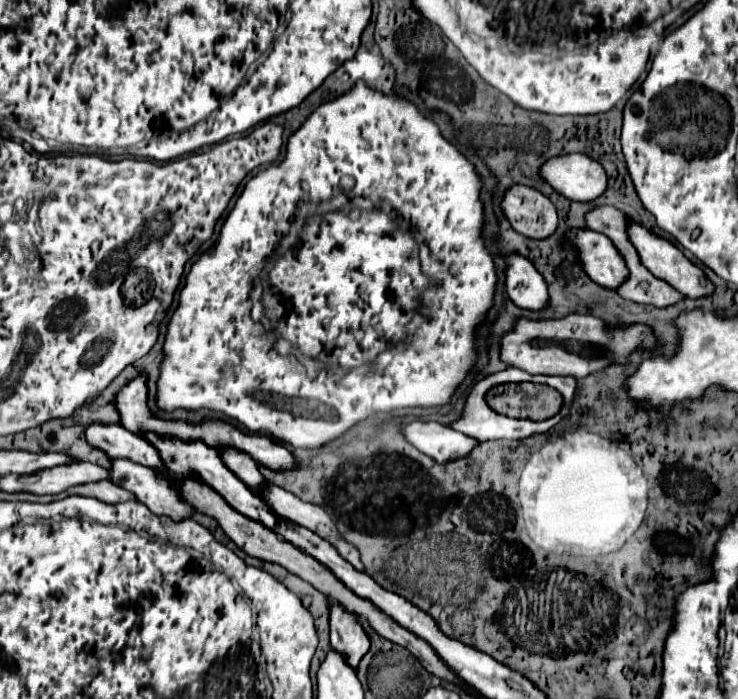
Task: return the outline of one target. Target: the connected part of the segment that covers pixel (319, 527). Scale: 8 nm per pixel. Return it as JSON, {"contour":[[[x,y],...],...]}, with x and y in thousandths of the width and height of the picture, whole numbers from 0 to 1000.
{"contour":[[[364,691],[359,694],[359,705],[351,705],[351,708],[359,714],[359,720],[375,737],[430,763],[435,771],[446,774],[459,788],[459,794],[465,800],[470,800],[484,817],[492,817],[492,805],[489,805],[489,797],[484,791],[484,783],[462,768],[451,740],[440,728],[435,728],[435,722],[413,720],[405,711],[400,711],[397,705],[386,702],[381,697],[364,694]]]}

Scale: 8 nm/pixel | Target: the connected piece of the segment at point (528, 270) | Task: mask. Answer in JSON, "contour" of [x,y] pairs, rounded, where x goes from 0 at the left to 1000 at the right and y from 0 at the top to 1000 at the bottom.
{"contour":[[[706,365],[687,368],[687,422],[690,428],[717,445],[738,442],[744,433],[744,416],[733,391]]]}

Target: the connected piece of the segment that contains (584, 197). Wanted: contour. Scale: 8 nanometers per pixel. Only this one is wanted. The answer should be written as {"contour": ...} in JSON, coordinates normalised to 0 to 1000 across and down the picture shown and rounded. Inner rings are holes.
{"contour":[[[790,219],[744,227],[733,250],[749,270],[776,288],[804,288],[822,270],[820,242]]]}

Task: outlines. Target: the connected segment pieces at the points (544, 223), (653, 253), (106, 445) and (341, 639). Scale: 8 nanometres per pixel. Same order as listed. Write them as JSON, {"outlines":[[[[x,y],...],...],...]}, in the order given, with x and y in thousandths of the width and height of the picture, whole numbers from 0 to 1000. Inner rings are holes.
{"outlines":[[[[698,265],[679,290],[692,325],[711,339],[738,342],[755,330],[752,293],[728,270]]],[[[855,316],[852,322],[852,342],[855,348],[860,351],[860,356],[866,359],[866,368],[869,368],[869,376],[893,399],[904,402],[912,413],[917,413],[920,419],[925,419],[928,425],[936,425],[936,428],[950,428],[950,425],[958,425],[969,416],[969,408],[958,399],[958,393],[953,391],[950,382],[944,382],[942,376],[936,376],[912,348],[907,348],[904,342],[898,339],[890,339],[885,336],[882,330],[877,330],[874,325],[863,322]]],[[[126,605],[118,611],[118,631],[126,639],[134,639],[148,648],[148,654],[164,654],[196,665],[202,671],[224,674],[224,662],[218,660],[213,642],[207,642],[207,637],[194,631],[191,625],[183,625],[164,608]]],[[[449,866],[449,928],[462,934],[473,954],[484,957],[489,940],[500,931],[500,911],[486,894],[484,883],[467,874],[462,866]]]]}

